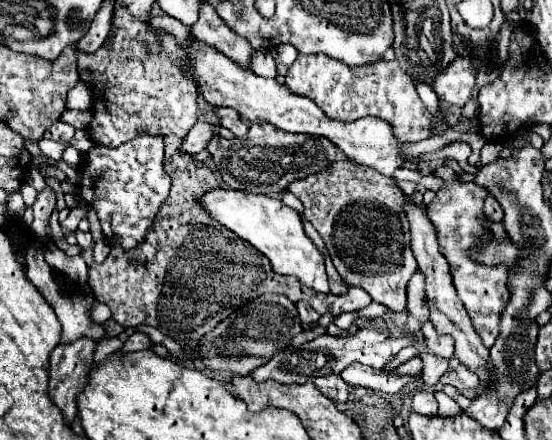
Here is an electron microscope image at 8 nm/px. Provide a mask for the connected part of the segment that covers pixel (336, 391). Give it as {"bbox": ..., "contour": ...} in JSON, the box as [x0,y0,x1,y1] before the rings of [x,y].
{"bbox":[313,374,349,402],"contour":[[[327,374],[327,376],[321,376],[321,378],[315,378],[313,384],[333,402],[347,402],[347,396],[349,396],[349,390],[347,390],[347,384],[343,382],[343,378],[339,374]]]}

